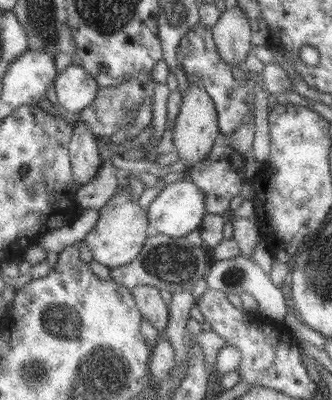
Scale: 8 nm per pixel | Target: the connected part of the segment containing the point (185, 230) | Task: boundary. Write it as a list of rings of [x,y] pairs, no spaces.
[[[188,176],[185,180],[169,183],[151,203],[148,213],[155,233],[182,239],[194,231],[201,230],[206,215],[209,214],[208,200],[206,193]]]

